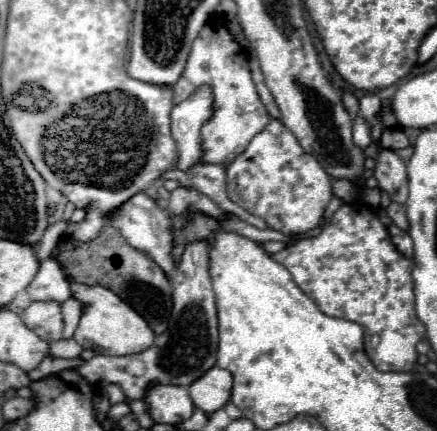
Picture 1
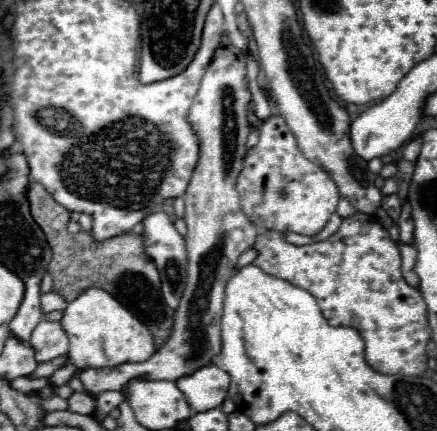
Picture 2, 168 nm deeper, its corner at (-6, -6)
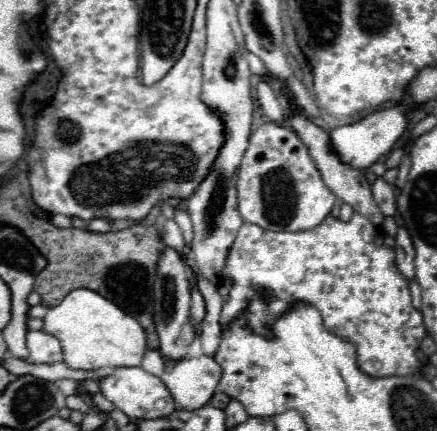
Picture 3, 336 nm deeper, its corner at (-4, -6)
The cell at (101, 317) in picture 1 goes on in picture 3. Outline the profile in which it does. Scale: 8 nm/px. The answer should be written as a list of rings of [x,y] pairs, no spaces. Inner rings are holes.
[[[77,288],[69,292],[59,306],[49,308],[49,312],[43,318],[43,332],[49,332],[61,342],[65,364],[73,370],[95,370],[103,366],[139,366],[143,360],[143,354],[147,350],[145,330],[137,322],[135,316],[125,314],[119,306],[105,300],[101,294],[89,290],[89,288]]]

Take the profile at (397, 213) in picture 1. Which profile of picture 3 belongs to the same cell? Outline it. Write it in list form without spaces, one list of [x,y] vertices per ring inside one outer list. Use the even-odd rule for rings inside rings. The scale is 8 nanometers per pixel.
[[[377,178],[373,184],[371,184],[371,192],[373,192],[373,198],[379,206],[379,210],[385,214],[385,216],[393,216],[395,214],[395,190],[389,182],[385,182],[383,178]]]

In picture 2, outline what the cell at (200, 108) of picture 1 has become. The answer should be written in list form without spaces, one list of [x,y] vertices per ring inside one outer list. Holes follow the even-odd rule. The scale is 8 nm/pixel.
[[[227,38],[219,44],[219,48],[213,54],[211,64],[207,66],[207,72],[201,80],[199,92],[193,100],[193,106],[189,110],[189,124],[195,130],[199,138],[199,162],[195,166],[195,172],[191,176],[191,182],[185,192],[185,224],[187,224],[187,256],[189,256],[189,278],[187,288],[181,296],[179,308],[175,310],[175,324],[169,340],[163,344],[161,350],[157,350],[149,360],[135,362],[135,364],[119,364],[113,368],[87,368],[79,372],[81,382],[85,384],[85,390],[93,396],[99,396],[107,390],[125,390],[127,384],[133,378],[141,380],[179,380],[183,376],[191,376],[191,372],[197,372],[199,368],[205,368],[207,364],[213,364],[213,358],[221,352],[221,314],[223,314],[223,288],[231,274],[235,272],[237,258],[255,244],[257,228],[255,224],[243,214],[239,204],[239,194],[235,190],[235,180],[239,170],[243,168],[243,154],[245,154],[245,140],[249,136],[249,124],[247,124],[247,104],[251,102],[251,92],[245,76],[245,54],[239,52],[235,46],[229,44]]]

